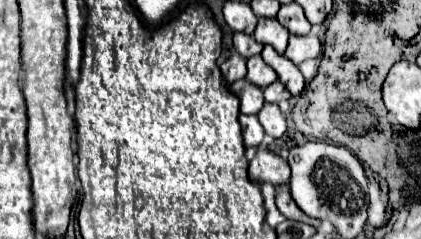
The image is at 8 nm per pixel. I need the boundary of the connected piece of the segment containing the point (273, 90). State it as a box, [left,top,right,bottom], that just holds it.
[264,82,290,104]

